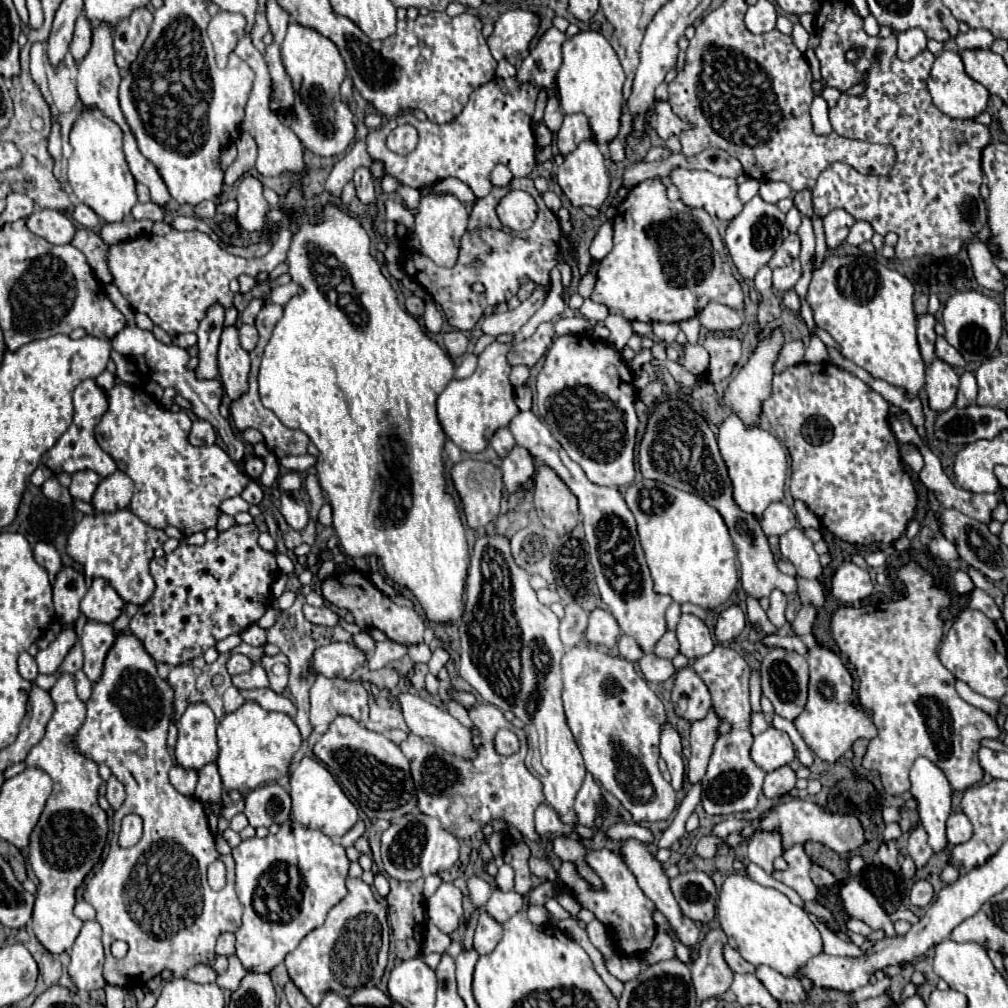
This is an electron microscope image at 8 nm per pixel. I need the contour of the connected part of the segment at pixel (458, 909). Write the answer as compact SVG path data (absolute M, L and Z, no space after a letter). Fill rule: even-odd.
M442 883L438 891L426 901L426 917L428 921L434 921L434 925L446 935L456 931L464 917L460 889L452 883Z

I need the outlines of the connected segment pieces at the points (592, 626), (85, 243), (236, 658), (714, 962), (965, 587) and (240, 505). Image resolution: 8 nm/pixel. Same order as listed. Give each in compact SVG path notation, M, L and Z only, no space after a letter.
M594 609L590 613L590 621L588 621L588 629L586 629L586 639L592 645L600 645L600 647L608 647L608 651L612 651L612 647L616 647L620 635L620 627L616 625L616 619L602 609Z
M78 227L74 237L72 237L72 245L86 255L88 263L96 271L96 277L102 283L108 285L112 281L112 275L108 273L108 265L104 265L104 249L106 249L106 245L98 237L98 233L90 231L90 229L84 229L84 227Z
M232 653L230 659L228 659L228 663L226 663L226 669L228 669L230 675L244 673L244 671L248 671L250 667L252 667L252 661L250 661L248 657L244 657L244 655L238 655L238 653Z
M720 929L710 931L706 939L700 943L700 957L690 967L698 1001L706 1001L706 999L722 1001L724 993L732 983L734 973L728 969L722 957L724 943L726 937Z
M966 571L954 573L954 585L956 585L956 591L958 591L960 595L968 595L968 593L974 589L974 585L972 585L970 577L966 575Z
M230 497L220 505L220 511L226 515L236 515L240 511L248 511L248 503L242 497Z

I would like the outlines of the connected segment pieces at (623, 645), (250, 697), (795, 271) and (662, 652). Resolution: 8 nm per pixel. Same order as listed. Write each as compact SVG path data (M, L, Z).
M622 635L622 637L620 637L620 641L618 641L618 651L620 651L620 655L622 655L624 659L628 659L628 661L638 661L638 659L644 655L644 651L642 651L640 645L636 643L636 639L634 639L634 637L628 637L628 635Z
M242 689L240 695L246 701L258 701L268 711L282 711L290 717L296 715L296 705L288 697L284 697L280 693L274 693L272 689Z
M796 259L796 261L792 261L792 265L774 271L774 289L780 293L790 291L790 289L794 289L798 279L800 279L800 261Z
M666 631L662 635L662 639L656 643L654 653L658 657L664 657L664 659L674 659L678 655L678 639L676 639L676 633L674 631Z

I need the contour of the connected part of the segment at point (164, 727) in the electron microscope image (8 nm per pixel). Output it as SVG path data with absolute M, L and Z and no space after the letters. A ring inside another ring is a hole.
M124 633L124 635L120 635L120 637L116 639L114 647L108 651L106 661L104 661L104 673L102 673L100 681L94 683L92 697L88 699L86 707L88 707L88 715L86 715L86 721L84 721L82 729L80 729L80 733L76 735L76 745L78 745L78 749L80 749L86 757L90 757L92 761L96 761L96 763L106 763L106 765L110 767L110 771L114 773L114 777L126 787L126 801L124 801L122 807L114 813L114 827L112 827L110 851L108 851L106 859L102 861L102 865L100 865L90 877L86 877L86 881L84 881L84 899L96 909L96 921L102 925L102 943L104 943L104 951L106 951L104 971L102 971L104 981L106 981L108 985L116 985L116 987L136 987L136 981L138 981L138 985L144 985L144 983L148 983L152 977L160 975L164 969L172 971L172 977L184 977L184 973L186 973L188 969L192 969L194 965L198 965L198 963L208 965L208 963L216 957L214 945L216 945L216 939L218 939L222 933L226 933L226 931L236 933L236 931L240 929L240 923L242 923L242 921L240 921L240 919L242 919L242 905L240 905L240 899L238 899L236 889L234 889L234 859L232 859L230 855L224 855L224 857L222 857L222 855L216 851L214 835L212 835L212 831L210 831L210 827L208 827L208 819L206 819L204 805L202 805L196 797L188 797L188 795L178 793L178 791L172 787L172 783L168 781L168 771L170 771L170 767L174 765L172 755L170 755L168 745L166 745L168 725L170 725L172 715L174 715L172 687L170 687L164 679L158 677L158 673L156 673L156 663L154 663L154 659L144 651L144 647L140 645L140 641L136 641L136 637ZM128 813L136 813L136 815L142 817L142 821L144 821L144 835L142 835L142 839L140 839L134 847L122 849L122 847L118 847L116 837L118 837L120 821L122 821L122 817L128 815ZM218 857L224 859L224 863L226 863L226 869L228 869L228 883L226 883L226 887L224 887L222 891L212 891L212 889L208 887L208 881L206 881L206 869L208 869L208 865L210 865L214 859L218 859ZM116 939L126 941L128 947L130 947L130 949L128 949L128 955L126 955L124 959L114 959L114 957L110 955L110 945L112 945L112 941L116 941Z

